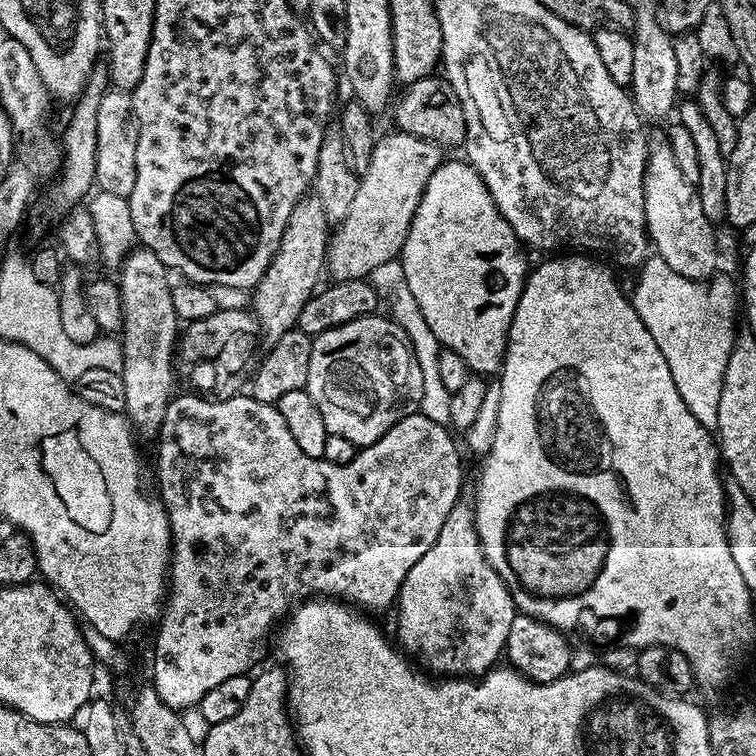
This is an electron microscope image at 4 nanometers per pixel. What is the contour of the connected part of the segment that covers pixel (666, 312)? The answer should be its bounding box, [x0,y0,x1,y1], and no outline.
[630,255,737,388]

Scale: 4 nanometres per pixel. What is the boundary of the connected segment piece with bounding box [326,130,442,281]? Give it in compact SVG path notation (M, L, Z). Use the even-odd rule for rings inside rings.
M392 130L392 133L390 133L389 136L381 135L379 139L377 139L376 145L374 146L374 154L370 154L370 166L366 166L366 170L360 176L358 194L354 194L354 202L350 205L350 214L346 214L346 218L339 221L339 223L335 225L334 231L331 233L328 242L326 272L327 275L332 275L331 279L333 281L362 280L371 277L374 266L382 266L382 262L390 262L391 260L397 259L397 257L399 257L401 250L404 249L406 234L410 230L414 214L418 210L418 202L426 190L426 184L430 182L430 176L434 174L434 170L438 170L438 166L442 163L442 155L440 156L440 151L442 151L442 148L441 145L437 143L437 141L414 138L410 134L406 134L405 132L401 132L399 130Z

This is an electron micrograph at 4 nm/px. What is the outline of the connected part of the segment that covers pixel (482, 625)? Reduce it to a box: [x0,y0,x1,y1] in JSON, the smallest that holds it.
[398,502,518,678]

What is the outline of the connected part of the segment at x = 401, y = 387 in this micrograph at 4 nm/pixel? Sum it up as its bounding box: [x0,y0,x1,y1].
[306,315,422,446]

